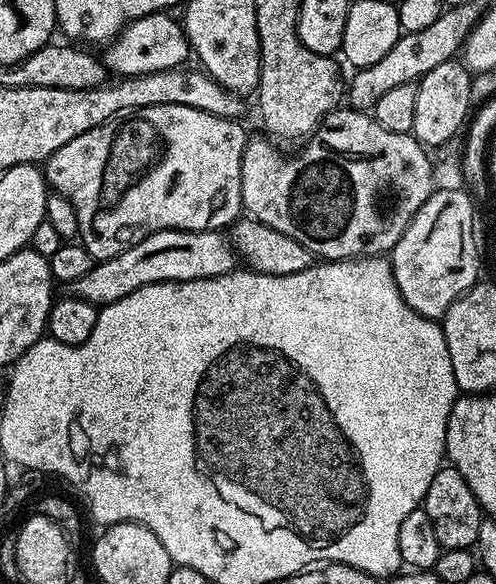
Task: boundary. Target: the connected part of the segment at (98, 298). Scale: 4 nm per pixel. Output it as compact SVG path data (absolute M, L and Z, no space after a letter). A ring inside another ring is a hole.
M221 231L151 233L143 237L139 245L131 245L131 249L123 249L123 253L110 259L94 262L93 268L84 277L68 284L68 294L74 299L82 299L102 308L127 297L127 293L135 293L135 289L143 289L143 285L186 283L226 275L238 270L239 256L233 250L232 242L223 236Z

